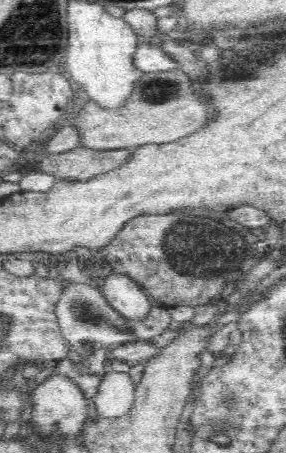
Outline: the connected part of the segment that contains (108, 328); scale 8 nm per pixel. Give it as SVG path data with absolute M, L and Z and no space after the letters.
M69 282L54 309L61 333L72 347L71 352L82 358L91 355L94 351L113 350L120 344L152 340L155 335L176 327L166 307L156 305L154 302L145 319L129 321L119 315L118 311L107 303L105 296L101 296L99 291L101 288L98 290L88 283Z

